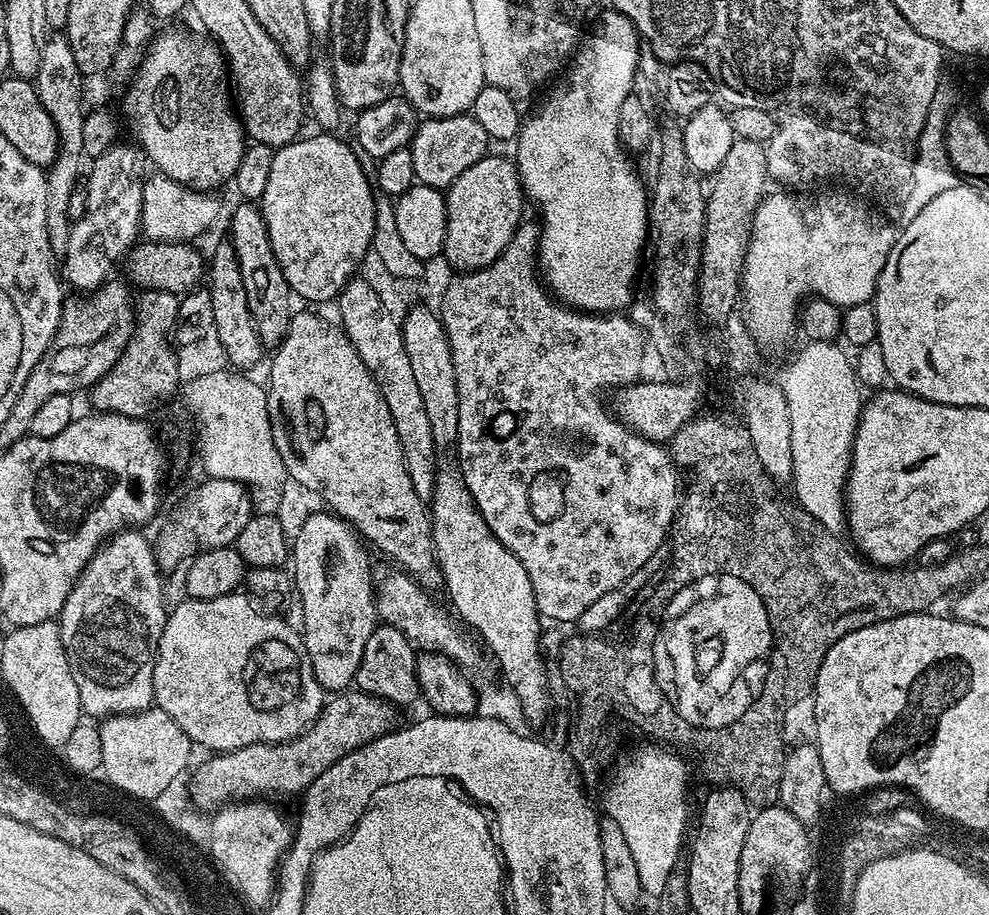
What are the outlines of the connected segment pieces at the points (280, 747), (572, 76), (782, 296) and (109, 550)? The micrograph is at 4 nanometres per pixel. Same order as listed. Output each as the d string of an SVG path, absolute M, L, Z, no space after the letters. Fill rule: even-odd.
M348 690L335 695L327 701L319 718L300 736L286 740L282 743L255 743L252 746L240 747L236 751L217 753L210 756L196 770L191 773L194 781L194 794L205 806L228 804L233 802L254 800L270 795L266 794L296 794L301 795L313 784L323 771L328 770L340 758L352 753L366 742L374 738L384 736L385 733L393 731L397 723L395 707L386 700L378 699L376 696L367 695L359 690Z
M607 10L600 16L600 21L592 28L592 33L583 37L574 59L567 65L568 80L564 80L548 96L548 104L541 106L537 112L532 112L523 117L520 132L516 135L514 147L514 159L516 168L520 171L520 181L524 187L524 195L529 201L536 203L540 211L538 217L540 225L540 250L538 253L538 271L546 285L549 293L555 296L562 304L569 305L582 312L594 312L597 314L616 314L632 300L632 283L636 280L636 267L640 264L640 251L645 251L648 240L648 207L650 192L640 181L636 168L631 164L629 153L620 143L620 131L618 130L618 114L622 110L622 102L633 95L632 83L636 80L636 63L640 60L640 44L642 48L642 37L637 32L630 18L626 14L615 10Z
M792 190L769 191L764 196L752 220L752 236L749 238L748 252L745 254L744 269L742 275L742 313L746 321L751 339L760 346L765 344L784 344L792 335L798 332L798 313L802 305L809 298L819 298L837 304L839 308L846 309L855 304L869 303L876 295L876 283L882 274L882 266L886 266L886 258L890 258L890 250L894 246L898 232L892 229L888 220L879 216L877 209L869 201L853 194L848 190L836 190L840 192L828 192L825 196L808 196L812 194L797 194Z
M125 529L101 545L76 580L58 617L63 649L77 683L81 706L88 716L95 718L145 712L154 704L154 666L168 606L164 604L163 577L157 566L155 549L149 537L147 540L140 532L143 531Z

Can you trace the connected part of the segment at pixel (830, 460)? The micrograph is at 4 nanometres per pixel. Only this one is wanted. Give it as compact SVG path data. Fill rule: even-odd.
M813 340L805 343L805 348L787 361L792 372L788 372L786 406L790 406L790 447L794 453L794 474L790 488L796 491L794 500L808 514L822 522L827 530L840 534L846 528L844 487L848 484L848 467L852 465L852 443L860 421L862 399L856 372L847 354L838 345L830 340Z

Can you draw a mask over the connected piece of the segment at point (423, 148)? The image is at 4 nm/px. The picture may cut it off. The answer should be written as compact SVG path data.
M471 114L463 116L434 116L425 119L417 127L410 147L414 158L414 174L417 181L431 188L446 190L452 185L454 178L458 178L458 174L464 173L469 166L474 166L474 162L478 162L483 156L489 155L490 148L488 147L490 147L490 141L486 130L482 130L481 124Z

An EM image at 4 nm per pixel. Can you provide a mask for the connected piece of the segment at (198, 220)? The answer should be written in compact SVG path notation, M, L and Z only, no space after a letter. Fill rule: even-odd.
M152 174L143 181L144 197L142 198L140 227L145 241L155 242L167 240L169 242L192 242L195 236L200 236L220 216L220 204L215 200L215 195L204 190L185 188L183 184L174 182L168 176Z

